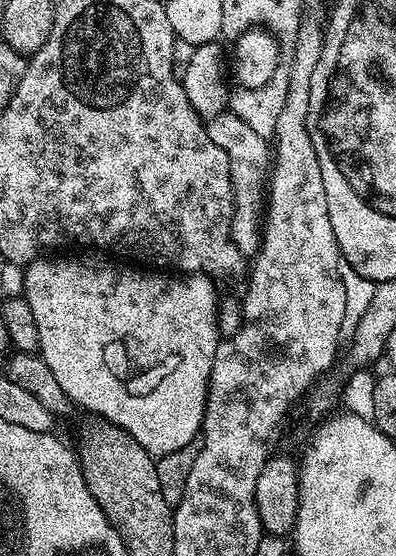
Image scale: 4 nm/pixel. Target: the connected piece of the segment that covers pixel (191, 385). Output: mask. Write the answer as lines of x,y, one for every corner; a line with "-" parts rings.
58,256
55,260
42,260
43,258
35,258
25,265
24,275
22,278
22,287
28,306
32,310
32,318
36,318
36,330
40,334
40,342
38,343
38,352
42,357
42,361
48,366
48,370
52,370
52,374
56,374
56,382
60,382
60,390
64,390
66,397
71,400
73,405
87,408
88,411
94,412
95,417
109,421
123,428
128,434
132,434
132,438
136,438
136,442
140,442
140,446
144,446
144,450
153,454
155,457
168,454
172,450
180,450
180,446
188,446
188,442
192,442
201,433
202,419
206,413
206,395
210,393
210,375
212,374
212,364
216,358
216,350
220,343
220,325
218,323
218,305
220,297
214,293
215,281
205,274
167,274
162,270
143,270
138,266
130,266
134,268
117,268
114,264
109,264
106,260
81,260
78,256

